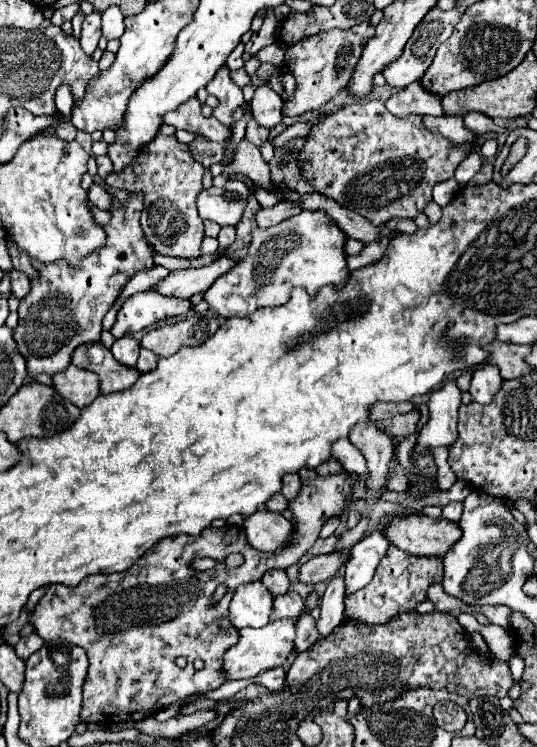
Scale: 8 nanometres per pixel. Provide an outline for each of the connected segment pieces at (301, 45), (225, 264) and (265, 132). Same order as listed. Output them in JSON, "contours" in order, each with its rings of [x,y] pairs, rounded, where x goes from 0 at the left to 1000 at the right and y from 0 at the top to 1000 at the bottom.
{"contours":[[[[698,13],[698,19],[687,24],[687,29],[665,32],[650,40],[594,43],[587,48],[564,51],[553,59],[534,64],[527,83],[531,83],[531,88],[538,88],[542,99],[549,102],[549,123],[538,129],[538,134],[527,137],[527,155],[534,161],[561,161],[568,150],[594,147],[620,129],[628,129],[631,120],[639,120],[650,112],[654,99],[672,78],[672,70],[676,70],[683,54],[695,48],[698,35],[706,32],[709,24],[713,24],[713,16]]],[[[412,343],[408,348],[400,348],[397,353],[378,356],[378,359],[352,359],[352,361],[318,364],[315,372],[296,378],[285,388],[292,388],[296,394],[307,394],[307,396],[356,399],[359,394],[385,391],[393,386],[393,380],[412,367],[426,364],[438,353],[441,353],[441,348],[434,348],[426,343]]],[[[467,161],[467,163],[460,166],[456,187],[464,187],[464,193],[475,193],[479,198],[486,198],[486,195],[501,187],[501,171],[490,171],[490,169],[482,169],[475,161]]]]}

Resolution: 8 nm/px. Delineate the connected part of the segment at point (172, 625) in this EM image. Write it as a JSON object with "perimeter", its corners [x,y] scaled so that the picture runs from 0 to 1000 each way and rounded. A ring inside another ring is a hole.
{"perimeter":[[[642,635],[628,637],[590,637],[579,645],[564,645],[561,661],[538,672],[538,680],[549,691],[549,720],[538,728],[538,734],[527,734],[520,739],[479,739],[471,731],[464,731],[456,710],[445,704],[419,704],[419,707],[382,707],[374,718],[326,718],[307,720],[292,726],[248,760],[233,766],[214,766],[214,768],[173,768],[158,771],[151,782],[143,784],[121,784],[121,782],[102,782],[91,784],[88,795],[73,803],[61,819],[54,819],[54,833],[65,838],[65,846],[80,851],[80,857],[121,857],[132,862],[147,862],[162,878],[166,878],[166,900],[155,916],[155,948],[151,948],[151,967],[158,969],[184,969],[192,975],[218,972],[229,967],[251,967],[266,964],[274,959],[285,959],[289,953],[311,948],[322,940],[341,937],[345,932],[356,929],[378,929],[404,924],[415,913],[419,905],[412,905],[412,878],[441,862],[445,846],[434,841],[426,830],[426,803],[434,801],[434,793],[445,782],[475,779],[486,776],[486,771],[505,763],[505,760],[534,760],[549,755],[594,720],[594,712],[601,701],[628,688],[639,688],[654,675],[646,667],[654,664],[654,648],[657,648],[661,635],[650,640]],[[426,739],[449,739],[456,744],[456,752],[449,760],[438,760],[430,766],[419,763],[415,747]],[[363,747],[404,747],[412,755],[400,758],[397,763],[367,766],[356,752]],[[408,782],[423,784],[423,795],[415,803],[397,809],[397,793]],[[345,878],[348,892],[330,894],[326,881]],[[374,881],[382,886],[378,897],[359,894],[359,884]]]}

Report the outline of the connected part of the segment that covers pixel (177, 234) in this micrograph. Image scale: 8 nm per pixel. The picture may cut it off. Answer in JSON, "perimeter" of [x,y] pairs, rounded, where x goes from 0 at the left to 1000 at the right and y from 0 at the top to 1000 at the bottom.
{"perimeter":[[[292,179],[289,187],[281,187],[251,212],[248,220],[240,220],[233,228],[225,230],[207,230],[199,236],[199,246],[207,252],[225,252],[225,254],[240,254],[240,257],[263,257],[270,262],[270,276],[266,276],[266,286],[263,286],[263,303],[270,311],[274,324],[289,332],[289,337],[307,340],[307,343],[341,343],[341,345],[367,345],[371,343],[371,329],[374,321],[382,316],[378,311],[378,297],[371,292],[367,284],[367,257],[374,257],[378,252],[378,236],[382,236],[382,222],[374,217],[367,217],[352,201],[348,193],[333,190],[326,182],[304,182]]]}

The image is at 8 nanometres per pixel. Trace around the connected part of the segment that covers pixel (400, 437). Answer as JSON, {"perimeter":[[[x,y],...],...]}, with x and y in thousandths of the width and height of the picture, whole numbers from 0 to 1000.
{"perimeter":[[[762,552],[750,557],[732,557],[724,562],[706,562],[702,573],[709,573],[709,578],[717,578],[732,589],[732,597],[739,602],[743,594],[777,576],[777,565],[780,565],[780,552]]]}

